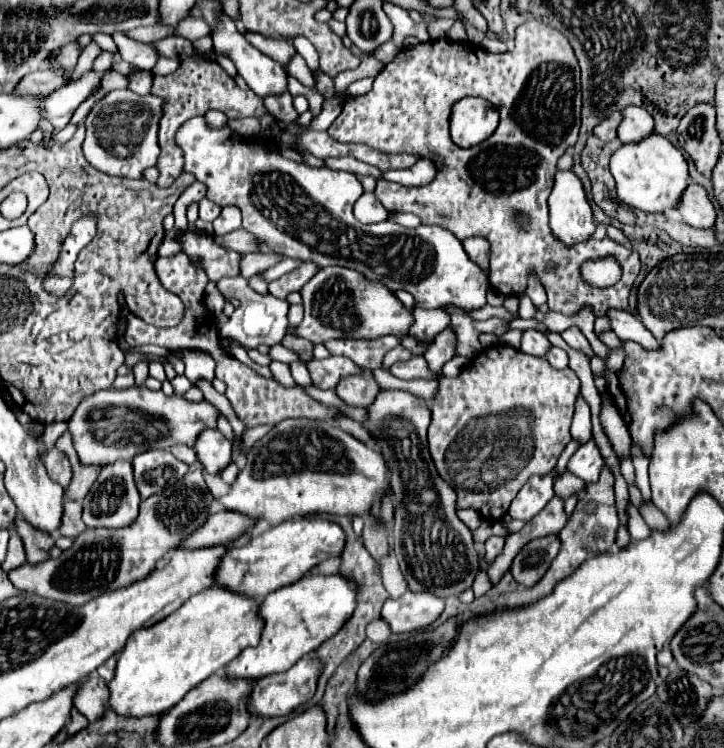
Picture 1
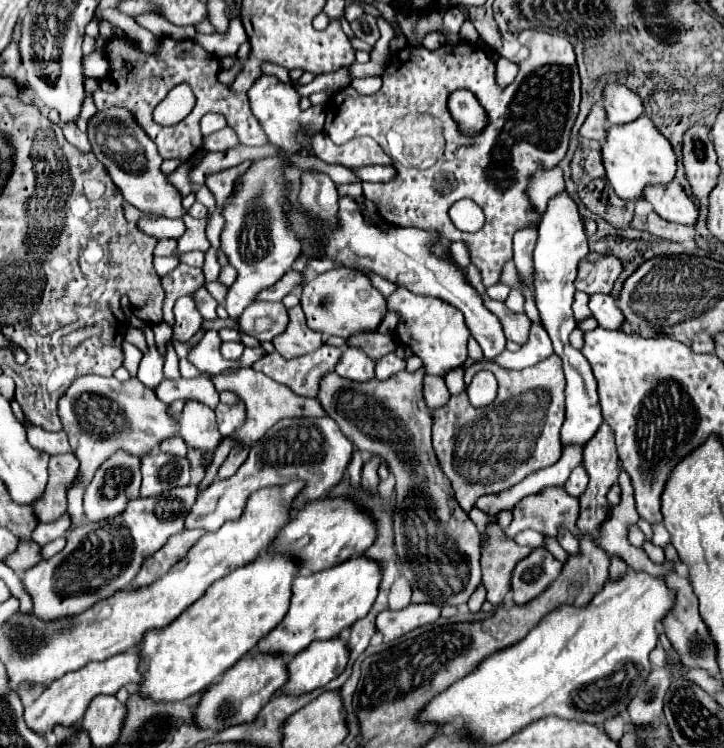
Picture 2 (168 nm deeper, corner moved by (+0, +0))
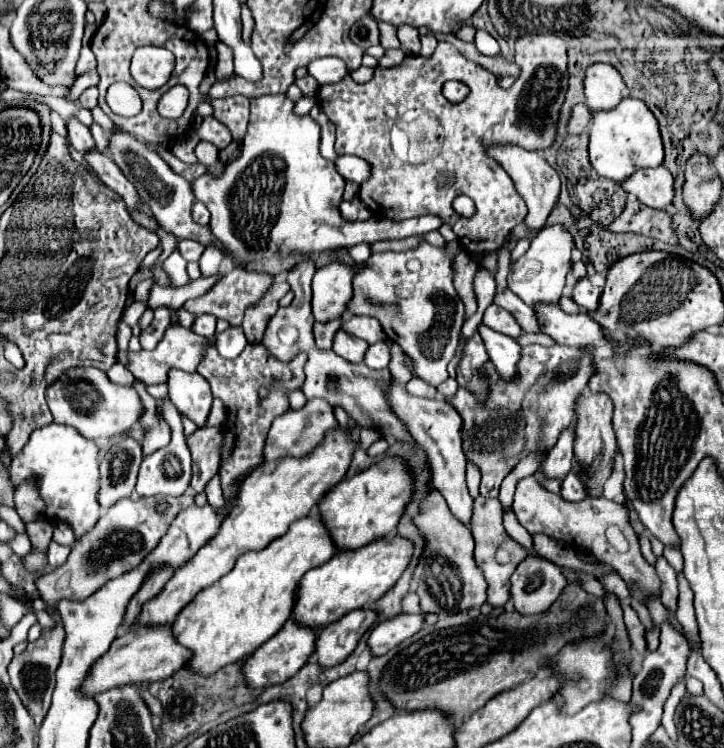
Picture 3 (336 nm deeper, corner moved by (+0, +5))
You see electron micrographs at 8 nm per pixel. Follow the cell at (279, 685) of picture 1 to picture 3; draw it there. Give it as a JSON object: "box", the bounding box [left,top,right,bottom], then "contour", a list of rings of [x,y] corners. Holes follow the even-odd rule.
{"box":[315,609,377,667],"contour":[[[357,609],[321,629],[315,647],[317,663],[321,667],[333,667],[337,663],[343,663],[357,647],[359,637],[375,623],[377,623],[375,609]]]}

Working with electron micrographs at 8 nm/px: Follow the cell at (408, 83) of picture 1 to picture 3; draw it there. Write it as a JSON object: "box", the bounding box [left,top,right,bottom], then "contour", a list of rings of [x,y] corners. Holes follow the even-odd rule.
{"box":[317,35,569,253],"contour":[[[525,35],[525,37],[519,37],[519,49],[521,49],[521,75],[519,75],[519,79],[513,83],[511,89],[501,89],[501,87],[497,87],[497,85],[495,85],[495,77],[493,77],[487,69],[483,69],[483,67],[475,65],[473,61],[465,59],[451,43],[439,43],[439,45],[437,45],[437,51],[435,51],[429,59],[425,59],[425,57],[419,55],[419,57],[407,57],[407,59],[403,61],[403,65],[399,65],[399,67],[395,67],[395,69],[377,67],[373,79],[371,79],[369,83],[365,83],[365,85],[357,85],[357,83],[347,75],[347,77],[343,77],[343,81],[339,81],[339,83],[329,83],[329,85],[321,85],[321,87],[319,87],[319,93],[317,93],[319,105],[321,105],[321,109],[325,111],[325,115],[327,115],[327,117],[335,123],[335,127],[337,127],[335,151],[337,151],[339,155],[357,155],[357,157],[365,159],[365,161],[371,165],[371,177],[359,185],[359,197],[361,197],[363,203],[371,205],[369,209],[371,209],[371,213],[373,213],[375,217],[405,221],[405,219],[421,217],[421,215],[439,215],[439,217],[443,219],[443,223],[447,223],[447,225],[453,227],[453,231],[457,233],[461,245],[463,245],[469,253],[489,253],[489,251],[497,251],[497,249],[503,247],[503,243],[505,243],[507,235],[511,233],[511,229],[525,219],[525,215],[527,215],[527,205],[525,205],[525,201],[519,197],[519,193],[515,191],[515,185],[513,185],[511,177],[505,173],[505,169],[501,169],[501,165],[497,165],[497,163],[485,153],[485,147],[487,147],[487,143],[513,143],[513,145],[519,145],[519,147],[529,149],[529,151],[547,149],[547,147],[553,143],[553,139],[555,139],[557,117],[559,117],[559,109],[561,109],[561,105],[563,105],[563,101],[565,101],[567,79],[569,79],[569,71],[567,71],[567,41],[565,41],[565,39],[561,39],[561,37],[557,37],[557,35],[531,35],[531,37]],[[449,79],[461,81],[461,83],[465,83],[465,85],[469,87],[469,95],[467,95],[467,99],[465,99],[463,103],[449,103],[449,101],[441,95],[441,87],[443,87],[443,83],[449,81]],[[395,127],[397,127],[397,131],[401,131],[401,147],[393,147],[393,129],[395,129]],[[459,195],[467,195],[467,197],[473,199],[473,203],[475,203],[475,213],[473,213],[471,217],[461,217],[457,211],[453,211],[451,203],[453,203],[453,199],[459,197]]]}

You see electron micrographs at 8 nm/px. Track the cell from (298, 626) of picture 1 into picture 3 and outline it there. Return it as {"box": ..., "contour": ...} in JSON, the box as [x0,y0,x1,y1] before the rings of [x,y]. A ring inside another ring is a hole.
{"box":[291,535,413,629],"contour":[[[399,535],[379,537],[355,551],[335,553],[321,567],[315,567],[305,573],[297,591],[297,601],[291,619],[297,619],[297,623],[309,625],[313,629],[321,629],[341,619],[353,609],[361,609],[365,605],[373,607],[399,581],[401,573],[405,573],[407,565],[411,563],[411,557],[413,543],[407,537]]]}

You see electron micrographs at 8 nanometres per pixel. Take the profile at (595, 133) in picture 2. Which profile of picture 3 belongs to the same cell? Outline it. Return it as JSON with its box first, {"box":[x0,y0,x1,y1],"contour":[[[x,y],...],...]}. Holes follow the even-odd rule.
{"box":[567,105,591,135],"contour":[[[575,105],[571,109],[571,117],[567,123],[567,133],[577,135],[577,133],[587,133],[589,131],[589,121],[591,121],[591,111],[587,105]]]}

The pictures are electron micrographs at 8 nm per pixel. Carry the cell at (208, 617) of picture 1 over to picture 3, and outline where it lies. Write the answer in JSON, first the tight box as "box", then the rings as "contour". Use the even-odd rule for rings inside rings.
{"box":[173,515,337,677],"contour":[[[307,515],[297,519],[289,533],[271,541],[263,551],[241,555],[231,573],[201,589],[173,623],[177,641],[195,653],[187,667],[207,677],[209,673],[251,655],[291,617],[301,577],[309,569],[329,561],[335,553],[337,547],[321,517]]]}

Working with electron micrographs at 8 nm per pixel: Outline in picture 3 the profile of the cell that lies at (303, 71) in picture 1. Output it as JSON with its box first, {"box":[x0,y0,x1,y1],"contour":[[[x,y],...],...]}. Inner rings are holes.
{"box":[294,75,319,97],"contour":[[[311,75],[297,78],[294,83],[301,89],[303,96],[306,97],[315,97],[319,90],[318,82]]]}

